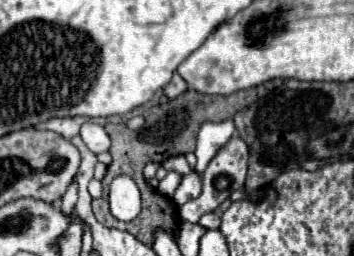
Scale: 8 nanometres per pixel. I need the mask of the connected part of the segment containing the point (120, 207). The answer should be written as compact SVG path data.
M132 177L116 179L116 189L110 189L110 211L120 221L132 221L140 213L140 191Z

